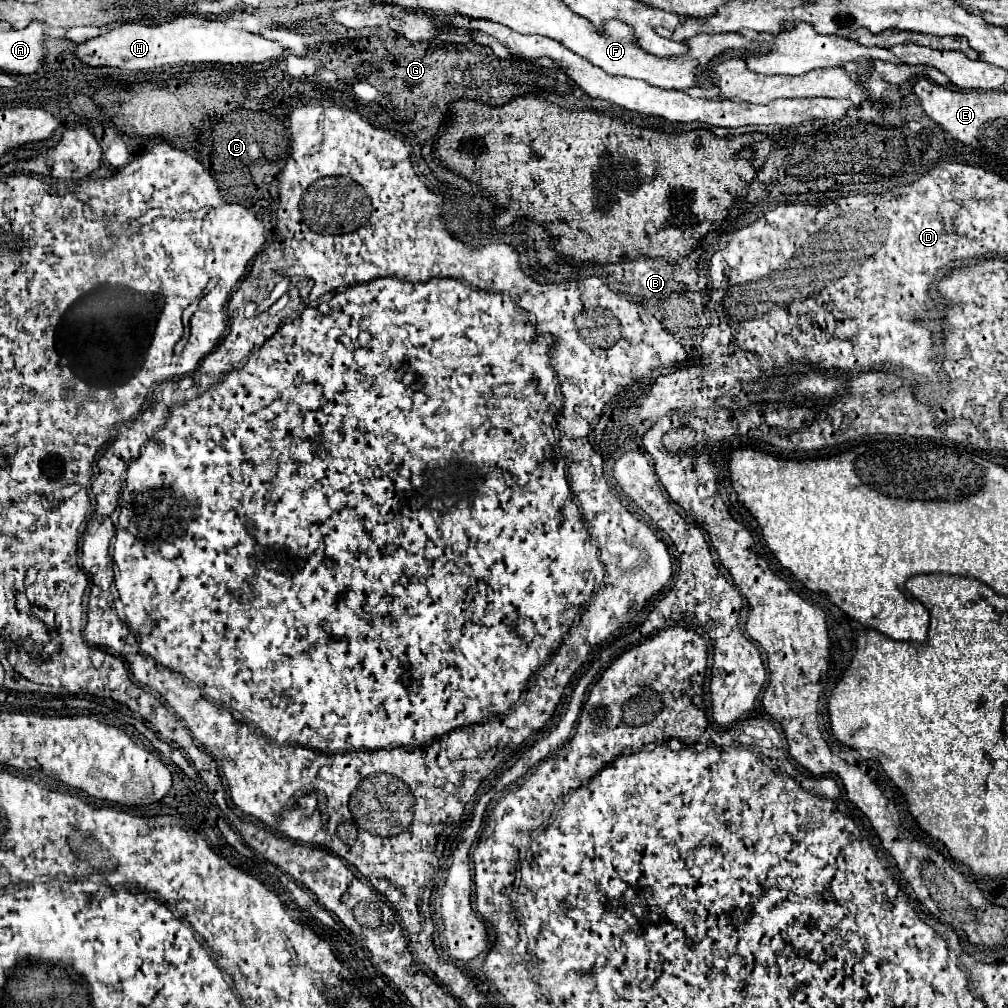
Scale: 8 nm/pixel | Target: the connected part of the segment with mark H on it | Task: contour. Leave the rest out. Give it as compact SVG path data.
M186 16L166 24L138 24L128 22L114 26L112 30L76 44L76 58L92 68L98 66L114 66L122 70L150 70L158 66L178 66L178 64L194 64L194 62L222 62L222 64L254 64L278 58L284 54L278 42L266 40L260 34L252 34L246 30L234 30L226 26L222 20L204 20L200 16Z

